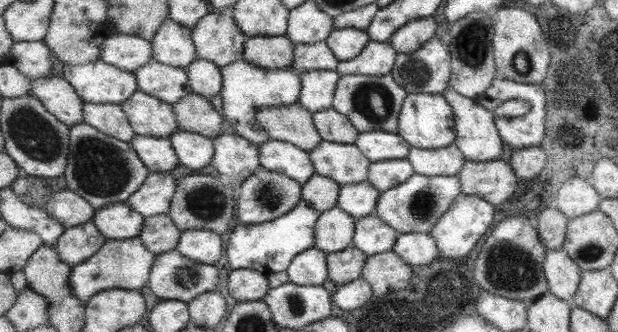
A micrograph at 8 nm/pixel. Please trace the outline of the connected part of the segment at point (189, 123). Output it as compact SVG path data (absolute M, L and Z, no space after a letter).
M191 92L184 99L173 104L177 123L183 130L205 134L216 138L228 131L227 122L209 100L198 93Z

